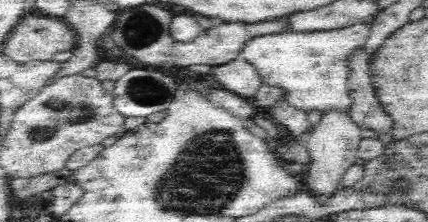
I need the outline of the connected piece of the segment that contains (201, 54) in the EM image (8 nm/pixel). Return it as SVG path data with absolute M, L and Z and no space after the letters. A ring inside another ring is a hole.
M289 17L274 19L274 21L266 21L266 23L252 23L252 25L244 25L244 23L226 23L220 27L212 27L208 31L204 31L202 35L198 35L190 43L174 42L170 52L170 65L178 67L188 67L189 65L211 65L221 66L233 59L239 57L240 50L245 43L261 35L274 35L286 32L289 26Z

